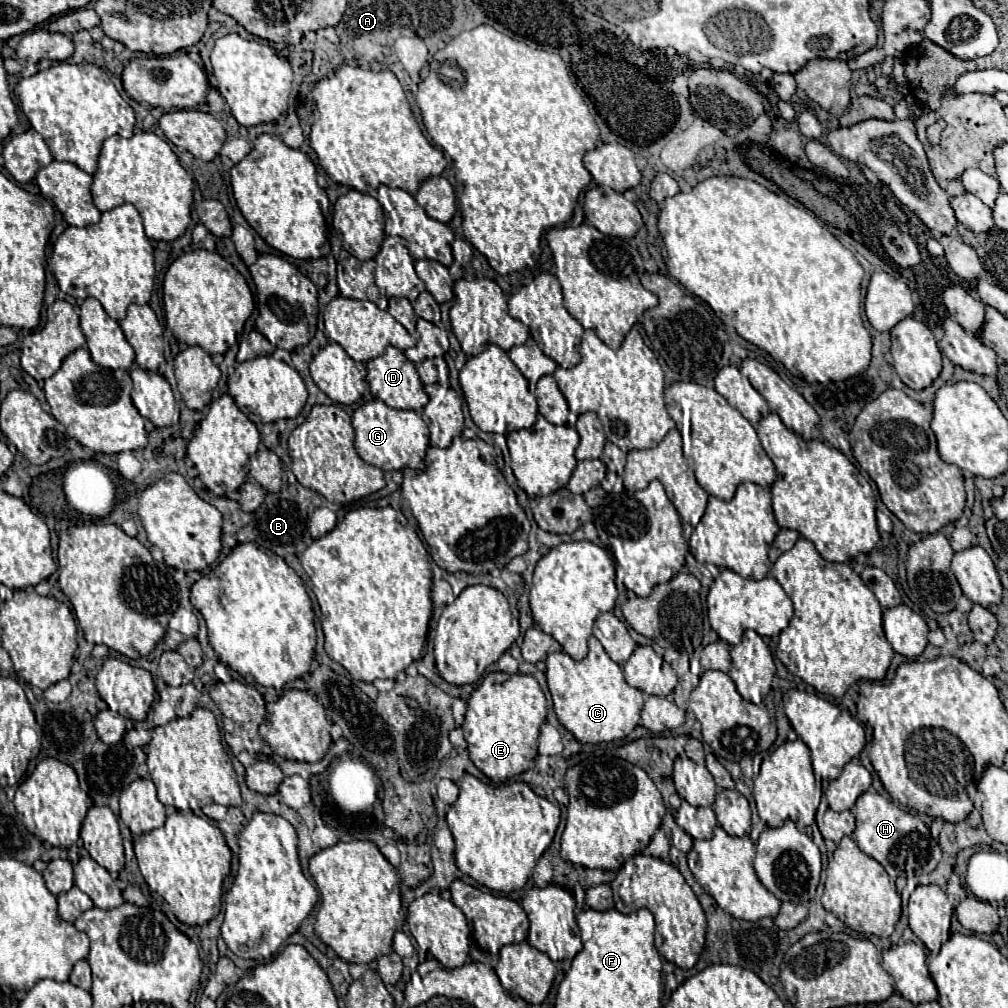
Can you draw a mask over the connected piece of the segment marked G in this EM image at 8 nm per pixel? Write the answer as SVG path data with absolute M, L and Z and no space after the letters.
M371 401L355 409L353 413L355 427L355 449L363 461L379 467L381 471L397 469L423 469L425 451L429 447L429 429L427 423L415 411L391 409L383 401Z

